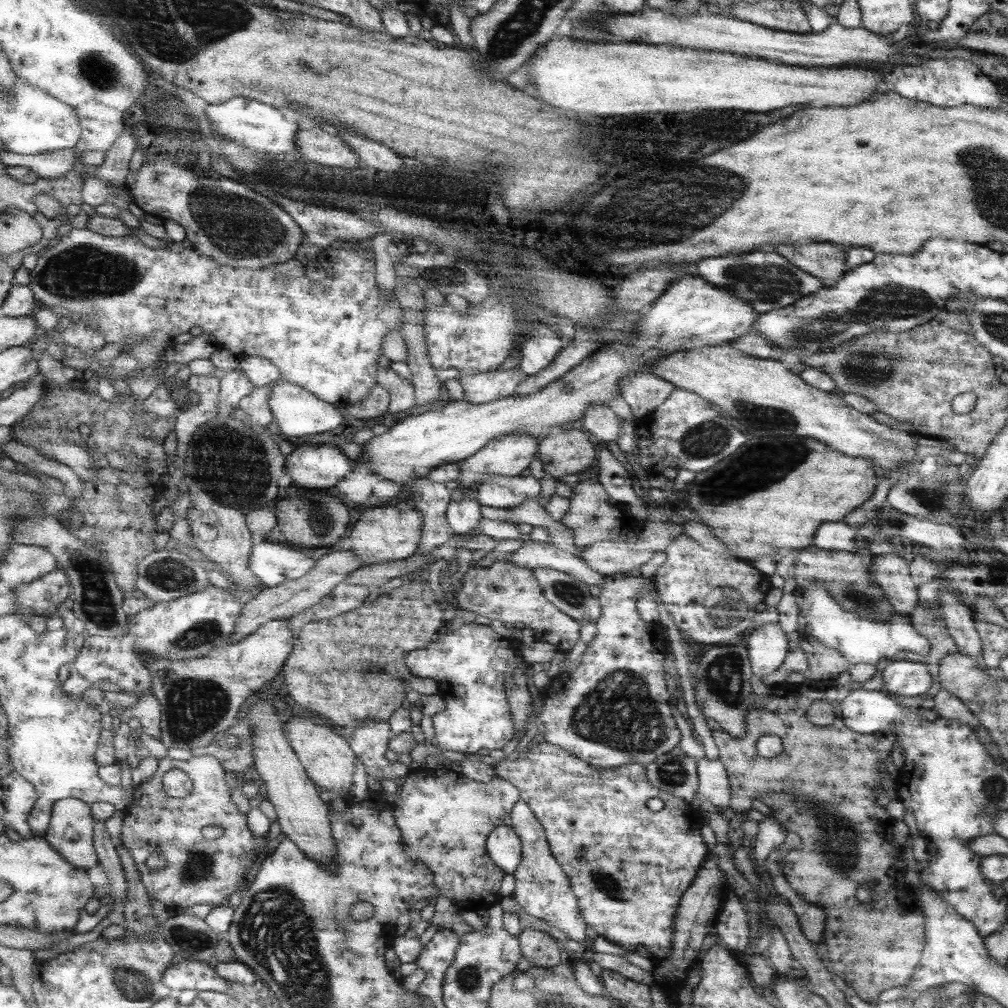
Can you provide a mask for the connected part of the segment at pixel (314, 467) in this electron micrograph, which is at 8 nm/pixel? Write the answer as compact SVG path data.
M299 446L291 458L287 458L287 468L291 478L291 488L331 488L339 484L349 472L353 472L354 461L350 460L341 447Z

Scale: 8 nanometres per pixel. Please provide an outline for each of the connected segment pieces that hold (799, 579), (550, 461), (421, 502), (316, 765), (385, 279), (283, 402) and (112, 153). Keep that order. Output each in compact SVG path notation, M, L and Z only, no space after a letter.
M809 548L809 550L801 550L797 560L793 564L793 578L796 588L805 587L811 579L823 583L823 587L827 589L827 593L833 597L835 603L847 612L855 612L859 617L874 618L887 623L890 616L895 613L889 604L889 600L885 598L883 592L869 578L868 568L872 560L869 551L866 552L845 552L845 551L829 551L817 550L817 548Z
M571 429L558 433L549 434L538 441L538 450L536 457L543 465L545 475L559 480L562 476L578 475L588 470L595 459L594 441L583 430Z
M419 479L410 485L414 508L423 514L423 536L419 551L429 553L453 539L454 530L447 520L448 506L452 502L453 492L444 484Z
M301 716L291 717L285 723L285 730L308 775L321 790L339 791L341 795L350 792L358 756L343 735L339 736L335 728L331 730L331 725L319 726L318 722L315 726L313 722L309 722L309 718Z
M383 232L373 237L371 244L376 256L377 283L381 288L383 299L391 299L397 288L395 264L405 260L411 254L425 254L429 250L439 252L431 241L405 232Z
M283 378L272 384L270 395L270 408L273 411L276 423L279 424L285 436L309 436L309 434L319 434L337 428L343 424L344 417L341 412L327 401L320 400L315 394L308 389L302 388L299 384Z
M127 128L121 134L121 138L117 139L117 143L113 143L113 147L105 153L101 166L85 166L87 174L105 182L108 181L114 189L118 186L125 187L138 142L139 138L135 138L133 132Z

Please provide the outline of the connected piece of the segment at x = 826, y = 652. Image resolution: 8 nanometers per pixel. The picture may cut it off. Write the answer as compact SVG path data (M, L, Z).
M800 636L798 642L807 659L805 675L809 681L834 679L837 674L848 669L847 660L837 650L821 646L811 636Z

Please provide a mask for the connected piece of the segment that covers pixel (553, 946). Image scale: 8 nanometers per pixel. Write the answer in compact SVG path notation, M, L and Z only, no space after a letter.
M522 927L516 935L524 958L534 967L552 967L559 963L561 944L543 931Z

